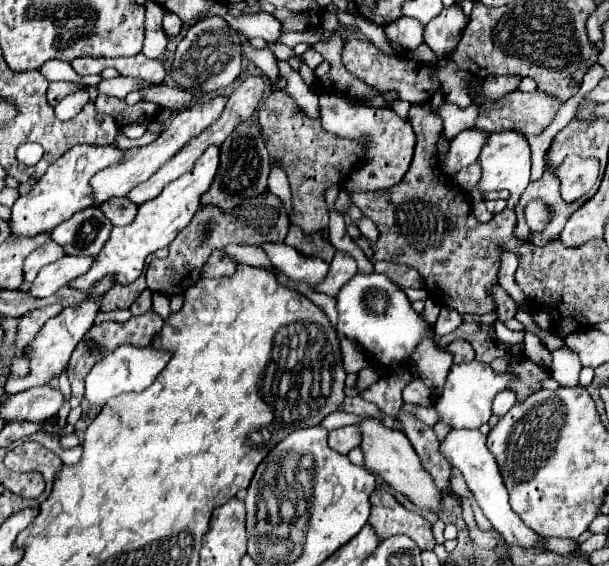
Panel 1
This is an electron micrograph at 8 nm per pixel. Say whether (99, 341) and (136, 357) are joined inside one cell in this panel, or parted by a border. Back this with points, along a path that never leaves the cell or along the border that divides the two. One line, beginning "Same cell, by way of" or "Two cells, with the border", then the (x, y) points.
Two cells, with the border (83, 399), (86, 376), (88, 376), (96, 362), (105, 358), (105, 355), (115, 352), (123, 345), (132, 345), (138, 348), (151, 345)

